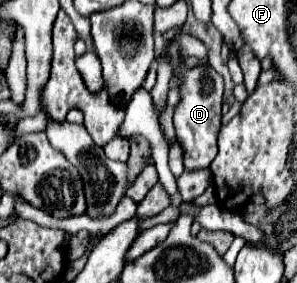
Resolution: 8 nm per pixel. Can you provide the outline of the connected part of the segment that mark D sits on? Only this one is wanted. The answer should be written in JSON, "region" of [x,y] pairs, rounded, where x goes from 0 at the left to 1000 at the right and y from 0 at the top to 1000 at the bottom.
{"region":[[[599,230],[599,251],[620,272],[606,307],[606,364],[586,392],[586,449],[593,491],[620,541],[620,590],[626,604],[653,597],[700,597],[721,548],[727,548],[727,484],[741,463],[741,378],[747,378],[747,272],[714,237],[660,237],[626,244],[626,230]]]}

